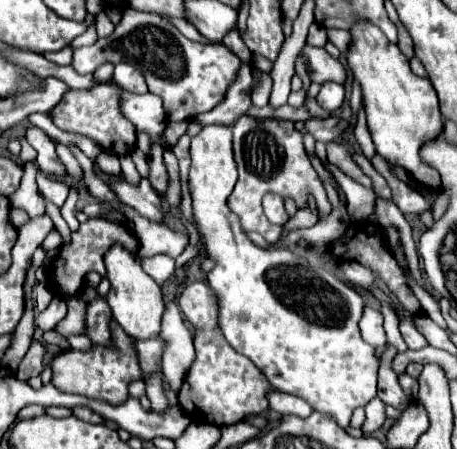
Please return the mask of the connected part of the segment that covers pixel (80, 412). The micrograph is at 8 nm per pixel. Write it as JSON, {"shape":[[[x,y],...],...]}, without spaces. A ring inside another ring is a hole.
{"shape":[[[73,407],[71,411],[73,411],[73,415],[75,415],[77,419],[83,419],[83,421],[87,421],[87,423],[103,423],[101,415],[97,415],[95,411],[91,411],[91,409],[87,409],[87,407]]]}

